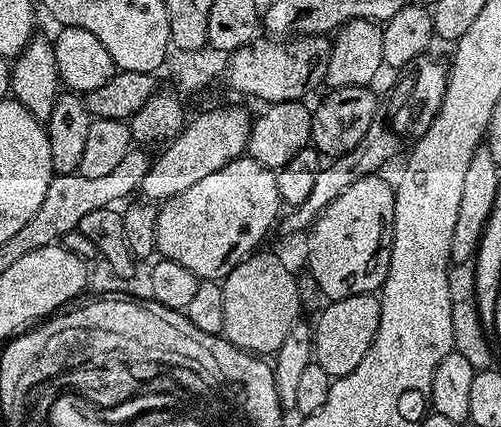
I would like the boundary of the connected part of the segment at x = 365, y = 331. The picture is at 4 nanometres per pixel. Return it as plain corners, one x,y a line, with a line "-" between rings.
364,292
358,296
348,296
342,300
326,303
321,317
313,331
313,356
315,363
323,366
331,378
346,376
363,362
363,354
367,354
373,345
375,334
379,330
381,302
376,295

